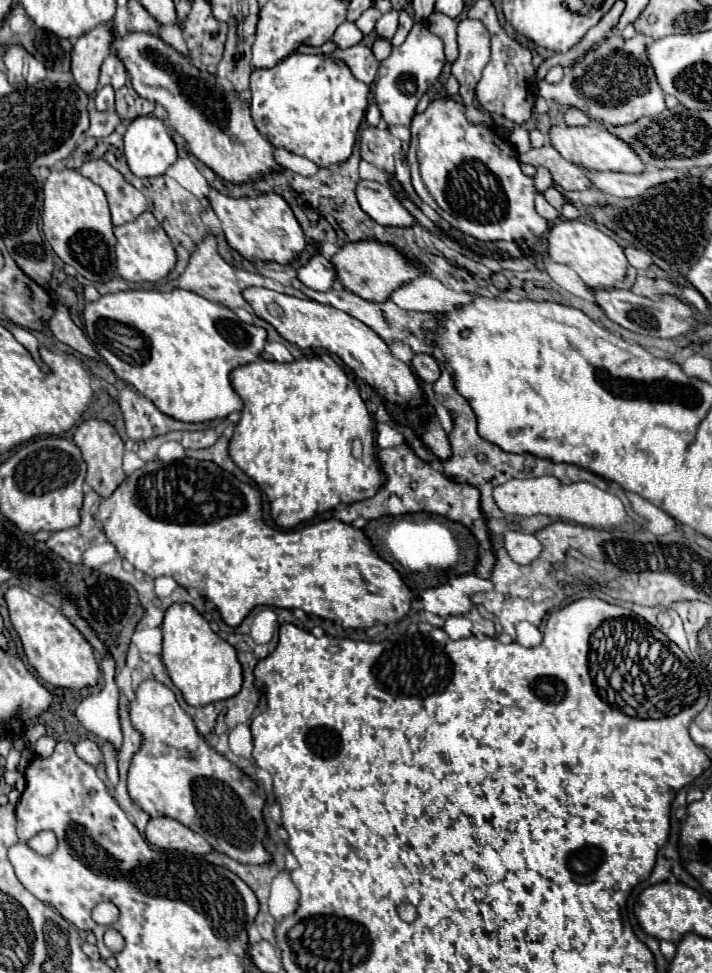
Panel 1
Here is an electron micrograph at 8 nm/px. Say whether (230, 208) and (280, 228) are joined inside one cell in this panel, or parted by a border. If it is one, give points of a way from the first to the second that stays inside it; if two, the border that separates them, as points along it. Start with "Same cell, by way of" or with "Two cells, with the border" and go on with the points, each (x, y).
Same cell, by way of (252, 230), (273, 233)

